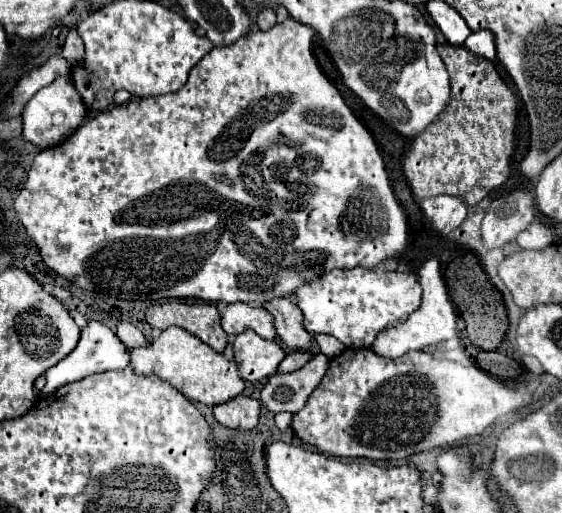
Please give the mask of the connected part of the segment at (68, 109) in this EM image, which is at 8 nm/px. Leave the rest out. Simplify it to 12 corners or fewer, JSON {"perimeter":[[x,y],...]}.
{"perimeter":[[69,75],[39,89],[23,111],[23,137],[63,143],[87,111]]}

